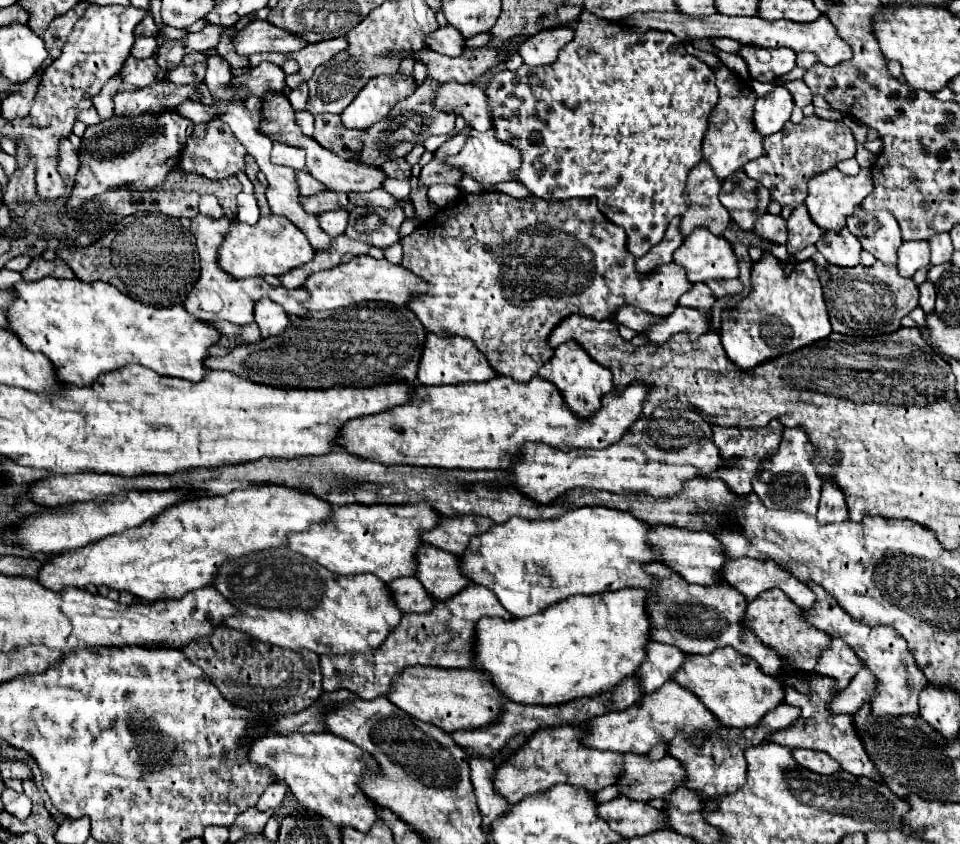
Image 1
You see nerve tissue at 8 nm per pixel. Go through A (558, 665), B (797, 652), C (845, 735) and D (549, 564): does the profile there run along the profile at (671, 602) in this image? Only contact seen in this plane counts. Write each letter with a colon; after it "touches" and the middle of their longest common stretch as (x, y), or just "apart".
A: touches (647, 614)
B: touches (759, 639)
C: touches (797, 688)
D: touches (649, 574)

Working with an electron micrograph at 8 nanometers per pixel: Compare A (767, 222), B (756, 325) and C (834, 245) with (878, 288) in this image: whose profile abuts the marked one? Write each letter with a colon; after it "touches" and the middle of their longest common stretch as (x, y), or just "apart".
A: apart
B: touches (824, 298)
C: touches (841, 266)

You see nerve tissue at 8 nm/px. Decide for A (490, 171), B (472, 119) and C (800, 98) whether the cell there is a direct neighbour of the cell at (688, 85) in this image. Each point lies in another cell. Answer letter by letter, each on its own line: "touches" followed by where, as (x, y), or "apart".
A: touches (512, 146)
B: touches (489, 106)
C: apart

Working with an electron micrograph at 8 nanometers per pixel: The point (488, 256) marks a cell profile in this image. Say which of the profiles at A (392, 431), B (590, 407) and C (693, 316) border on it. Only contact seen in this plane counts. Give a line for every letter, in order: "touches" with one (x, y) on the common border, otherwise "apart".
A: touches (515, 379)
B: touches (546, 363)
C: touches (671, 312)

